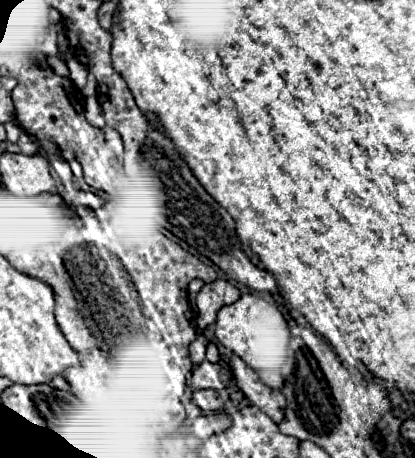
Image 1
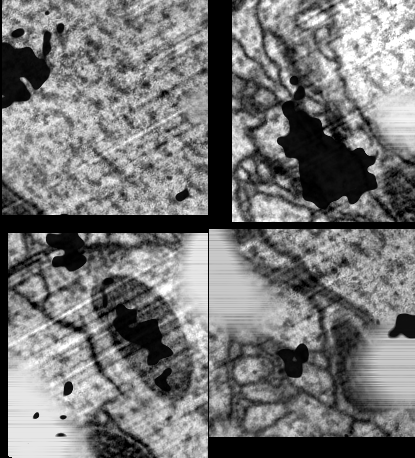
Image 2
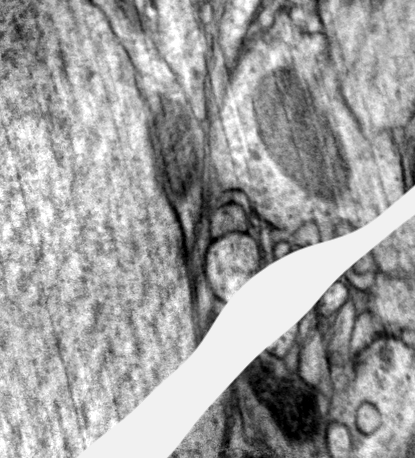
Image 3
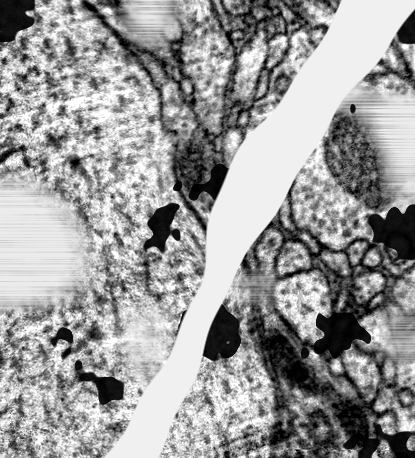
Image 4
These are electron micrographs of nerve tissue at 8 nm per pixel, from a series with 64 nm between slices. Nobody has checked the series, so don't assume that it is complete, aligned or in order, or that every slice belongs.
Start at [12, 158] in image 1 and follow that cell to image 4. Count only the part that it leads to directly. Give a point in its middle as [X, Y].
[253, 55]

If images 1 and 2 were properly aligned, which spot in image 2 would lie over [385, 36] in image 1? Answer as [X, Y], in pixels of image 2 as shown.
[168, 12]

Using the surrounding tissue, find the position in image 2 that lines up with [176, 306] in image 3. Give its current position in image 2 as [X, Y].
[344, 278]

